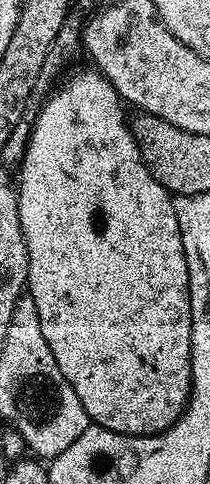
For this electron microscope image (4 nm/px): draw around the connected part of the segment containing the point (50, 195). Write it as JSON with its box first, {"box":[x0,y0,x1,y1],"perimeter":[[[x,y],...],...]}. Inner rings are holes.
{"box":[16,68,192,437],"perimeter":[[[87,68],[74,74],[69,81],[61,80],[60,89],[51,90],[53,93],[49,95],[48,102],[41,107],[36,122],[31,122],[24,160],[18,166],[20,181],[18,177],[16,202],[28,252],[26,293],[34,299],[34,307],[38,307],[38,323],[42,323],[42,335],[50,351],[54,351],[58,371],[62,371],[62,375],[66,375],[66,383],[74,387],[74,395],[78,395],[82,407],[86,407],[89,422],[115,433],[145,437],[170,428],[184,414],[184,408],[188,405],[188,394],[192,391],[192,312],[188,294],[186,255],[178,231],[178,215],[174,215],[172,206],[173,194],[166,192],[162,183],[158,183],[158,179],[150,175],[146,163],[140,161],[132,126],[129,118],[124,118],[125,106],[116,88],[95,68]]]}

